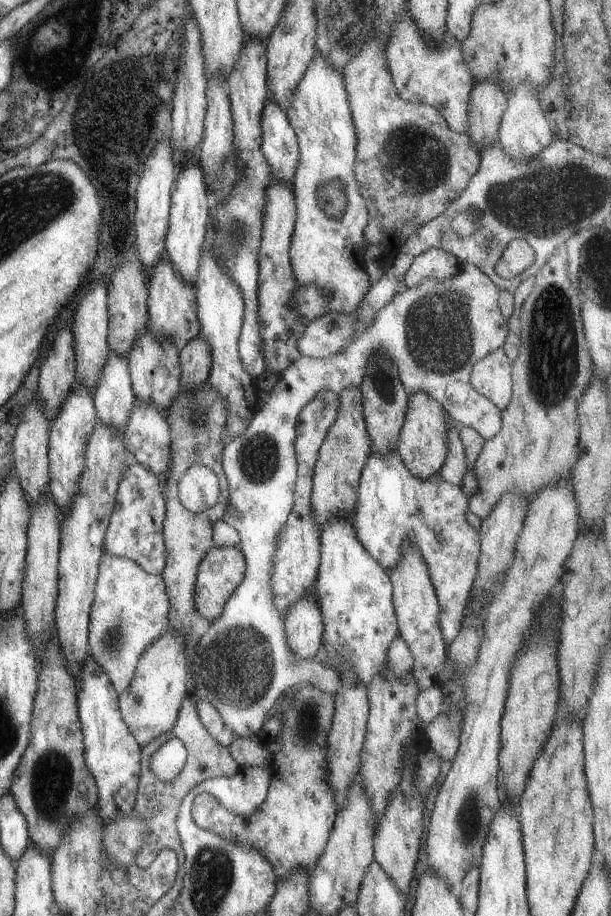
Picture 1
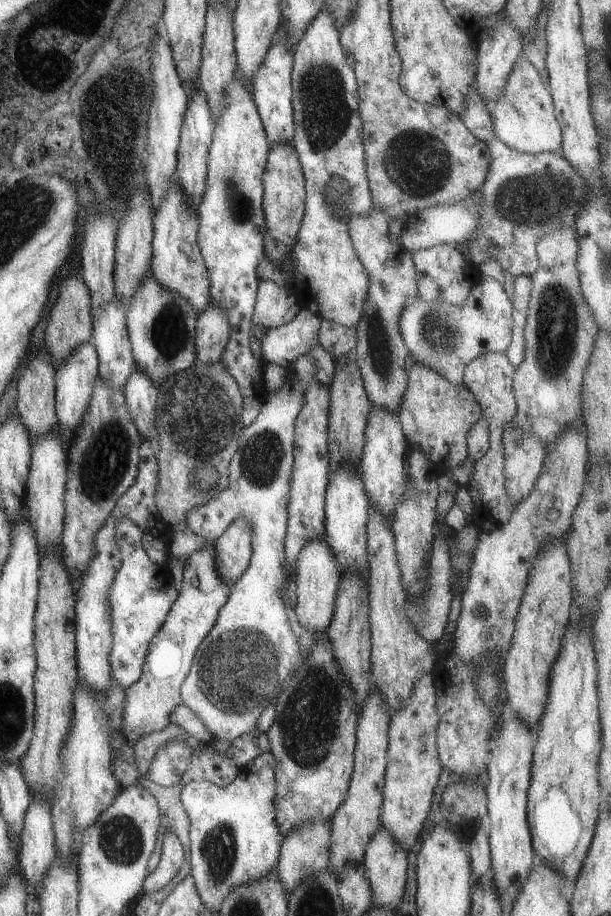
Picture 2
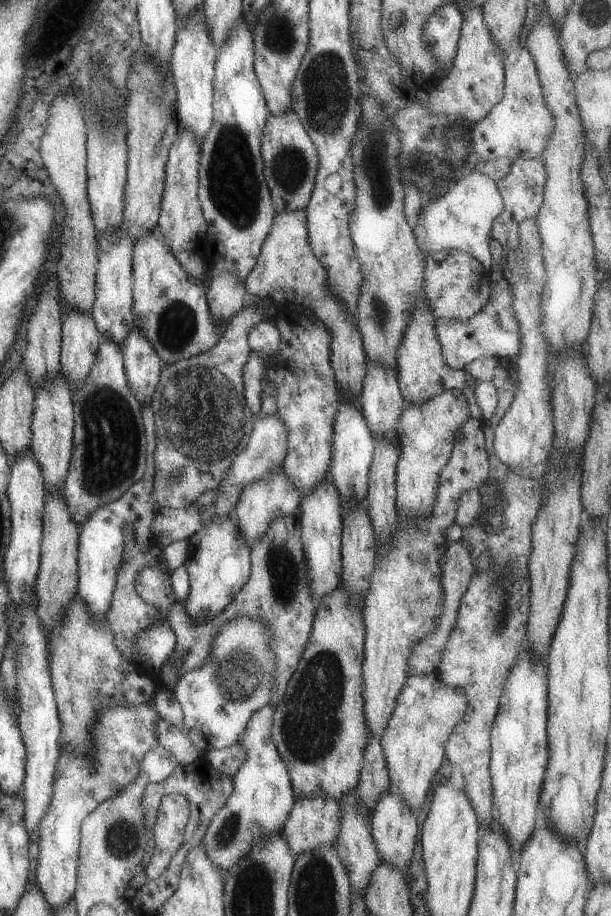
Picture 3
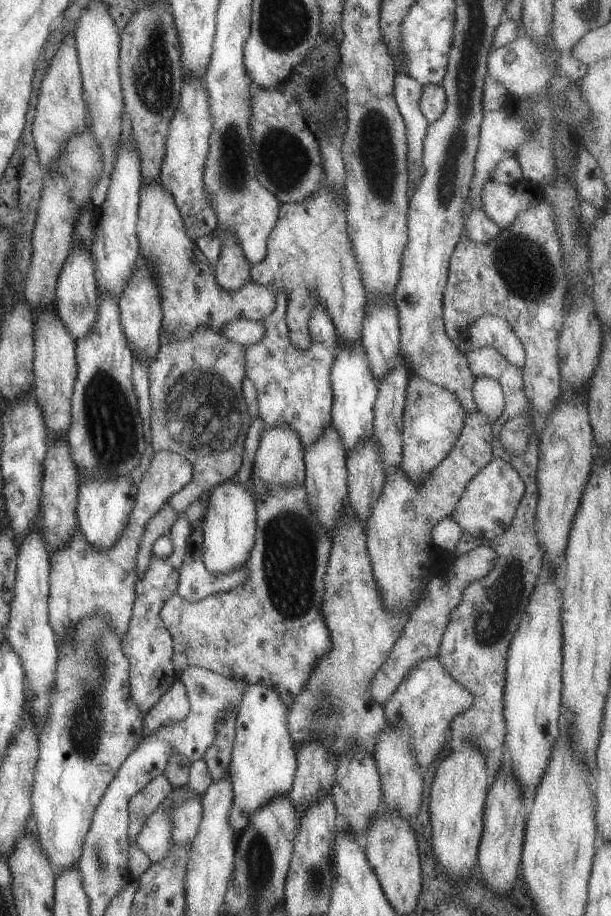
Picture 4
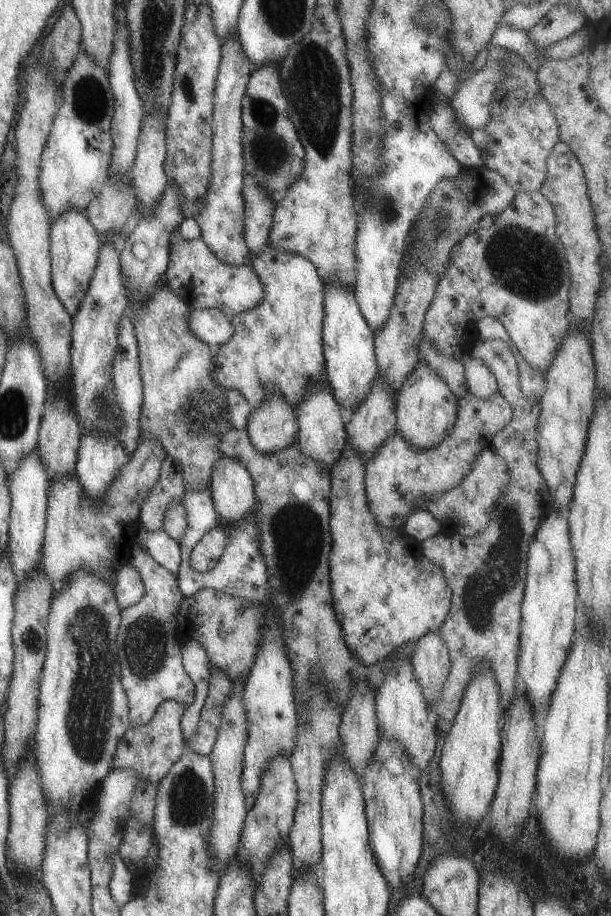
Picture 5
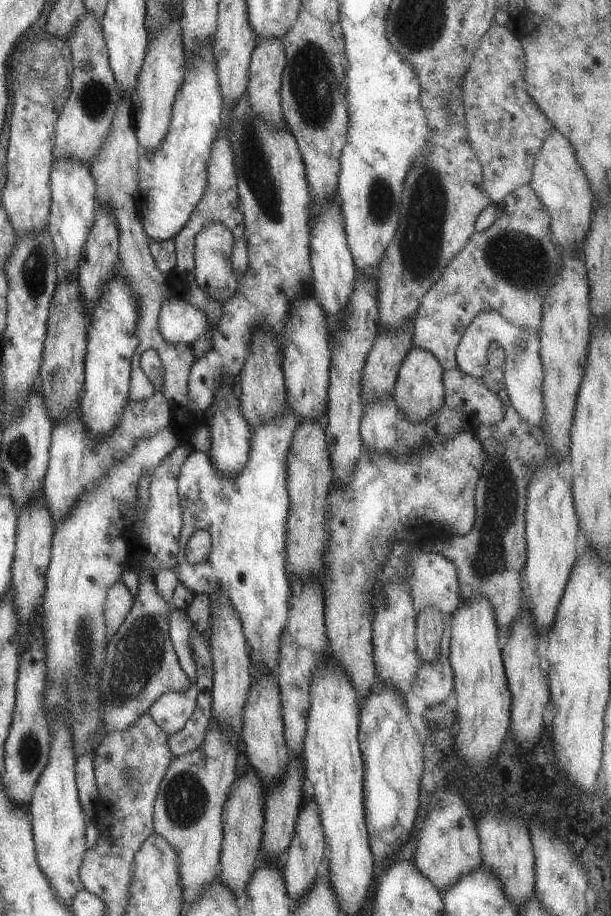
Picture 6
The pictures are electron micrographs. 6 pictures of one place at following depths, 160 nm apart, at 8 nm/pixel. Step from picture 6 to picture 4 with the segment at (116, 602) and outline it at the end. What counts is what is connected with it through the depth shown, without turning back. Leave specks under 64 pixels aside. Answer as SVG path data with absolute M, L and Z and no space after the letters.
M168 502L165 503L157 514L154 514L147 522L138 546L136 554L136 575L142 576L148 567L152 552L153 541L163 534L170 534L173 521L179 513L176 513Z

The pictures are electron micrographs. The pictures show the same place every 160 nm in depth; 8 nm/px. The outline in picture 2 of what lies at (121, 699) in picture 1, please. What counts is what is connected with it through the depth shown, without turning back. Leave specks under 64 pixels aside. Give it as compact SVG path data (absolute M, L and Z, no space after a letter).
M206 541L201 549L185 558L183 568L177 598L150 640L140 677L124 692L122 724L137 735L157 732L169 724L173 707L182 704L180 686L187 676L194 652L213 626L218 610L230 593L231 585L218 576L214 565L213 542Z

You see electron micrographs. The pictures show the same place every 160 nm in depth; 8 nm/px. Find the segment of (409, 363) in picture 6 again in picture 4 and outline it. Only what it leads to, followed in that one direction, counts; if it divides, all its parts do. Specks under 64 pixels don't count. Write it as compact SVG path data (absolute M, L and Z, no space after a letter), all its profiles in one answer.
M410 374L402 412L400 469L412 483L420 483L447 456L461 432L465 415L452 392Z

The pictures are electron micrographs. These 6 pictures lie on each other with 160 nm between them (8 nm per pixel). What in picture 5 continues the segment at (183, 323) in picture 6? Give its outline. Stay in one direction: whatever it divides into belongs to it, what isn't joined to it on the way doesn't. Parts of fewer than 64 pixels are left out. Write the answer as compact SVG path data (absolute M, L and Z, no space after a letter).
M190 309L187 326L191 334L213 347L226 343L233 334L230 317L217 309Z

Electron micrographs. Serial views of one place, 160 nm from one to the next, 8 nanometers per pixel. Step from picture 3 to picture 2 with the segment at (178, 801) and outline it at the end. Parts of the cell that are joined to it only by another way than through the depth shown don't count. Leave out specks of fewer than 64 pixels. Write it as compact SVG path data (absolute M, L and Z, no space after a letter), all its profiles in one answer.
M170 827L166 828L163 835L160 852L160 860L155 865L155 868L148 871L142 880L139 890L141 894L144 892L151 894L151 892L155 892L165 886L179 870L179 866L183 864L183 848L181 848L177 836L175 836Z

